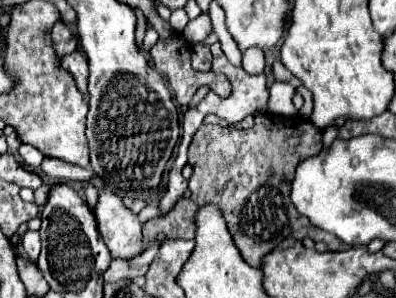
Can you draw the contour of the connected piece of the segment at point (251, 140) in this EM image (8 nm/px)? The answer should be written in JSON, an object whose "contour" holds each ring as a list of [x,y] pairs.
{"contour":[[[259,114],[255,116],[255,126],[249,130],[203,124],[189,146],[189,164],[193,166],[189,180],[191,196],[179,200],[163,218],[155,218],[157,226],[153,230],[157,234],[163,232],[167,238],[191,240],[197,208],[205,202],[217,202],[243,260],[255,268],[289,236],[295,240],[313,238],[315,242],[325,242],[329,250],[345,250],[347,246],[341,240],[301,216],[289,198],[297,164],[319,154],[321,148],[321,130],[303,116]]]}

